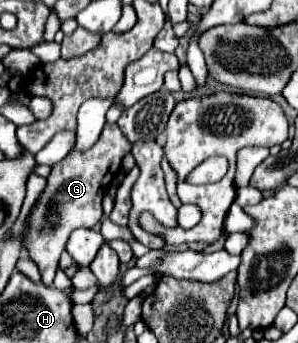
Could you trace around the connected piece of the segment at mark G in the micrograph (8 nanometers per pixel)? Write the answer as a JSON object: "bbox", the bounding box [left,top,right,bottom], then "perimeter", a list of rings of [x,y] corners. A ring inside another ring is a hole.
{"bbox":[21,123,131,285],"perimeter":[[[105,123],[97,143],[91,149],[71,151],[63,161],[51,167],[51,173],[47,175],[47,185],[41,191],[35,205],[31,207],[29,225],[21,241],[29,259],[37,263],[43,285],[53,285],[53,277],[59,265],[59,255],[65,251],[69,235],[79,227],[91,229],[101,221],[103,217],[101,199],[105,187],[111,183],[117,169],[121,169],[121,161],[129,151],[131,143],[121,133],[121,129],[115,123]]]}

